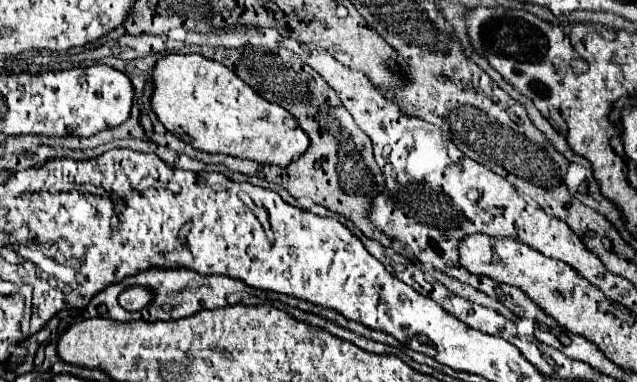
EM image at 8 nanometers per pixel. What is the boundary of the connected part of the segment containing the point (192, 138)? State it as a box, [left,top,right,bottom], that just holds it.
[151,54,309,166]

